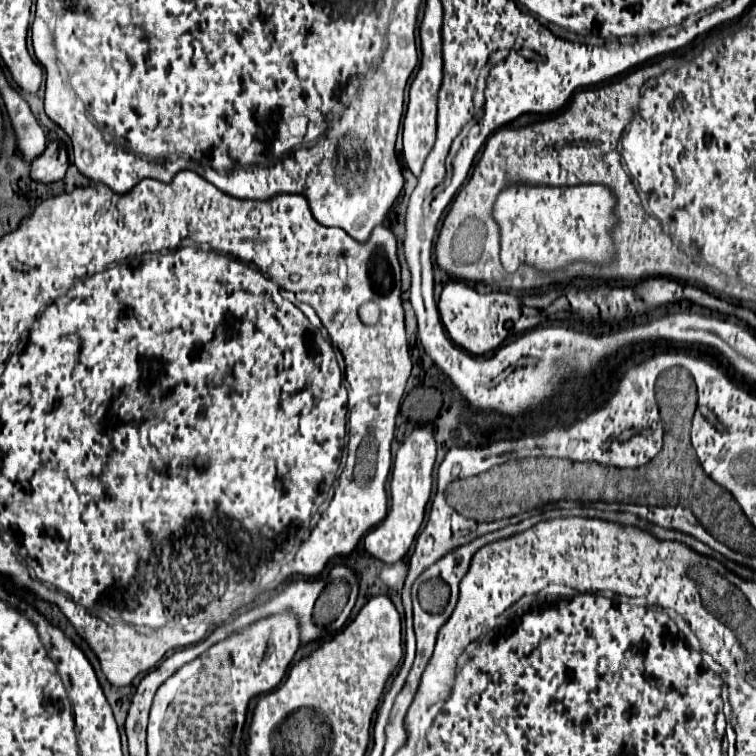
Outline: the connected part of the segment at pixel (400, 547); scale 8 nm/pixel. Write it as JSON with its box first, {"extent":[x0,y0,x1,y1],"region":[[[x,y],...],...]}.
{"extent":[365,425,435,563],"region":[[[417,425],[413,433],[407,433],[405,439],[399,443],[399,449],[395,453],[393,461],[393,471],[391,471],[391,507],[387,517],[367,533],[365,537],[365,549],[385,561],[385,563],[395,563],[403,559],[411,543],[415,541],[415,535],[423,523],[423,513],[425,505],[431,495],[431,483],[433,483],[433,465],[435,465],[435,437],[433,431],[427,425]]]}

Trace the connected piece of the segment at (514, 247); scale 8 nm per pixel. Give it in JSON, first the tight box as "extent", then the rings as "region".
{"extent":[493,185,615,273],"region":[[[603,185],[579,187],[509,187],[499,193],[493,217],[501,229],[501,263],[513,273],[521,263],[531,263],[541,271],[555,271],[571,261],[611,263],[613,243],[609,237],[615,225],[615,195]]]}

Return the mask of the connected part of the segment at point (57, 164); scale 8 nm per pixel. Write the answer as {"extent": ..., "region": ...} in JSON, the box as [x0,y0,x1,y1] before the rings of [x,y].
{"extent":[31,141,69,183],"region":[[[49,141],[45,151],[31,163],[31,179],[41,183],[61,181],[65,177],[67,167],[69,167],[67,151],[59,149],[57,141]]]}

